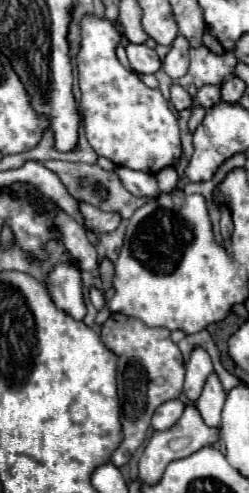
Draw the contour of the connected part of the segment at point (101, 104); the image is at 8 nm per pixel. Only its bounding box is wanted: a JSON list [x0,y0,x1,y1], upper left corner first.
[77,16,181,174]

